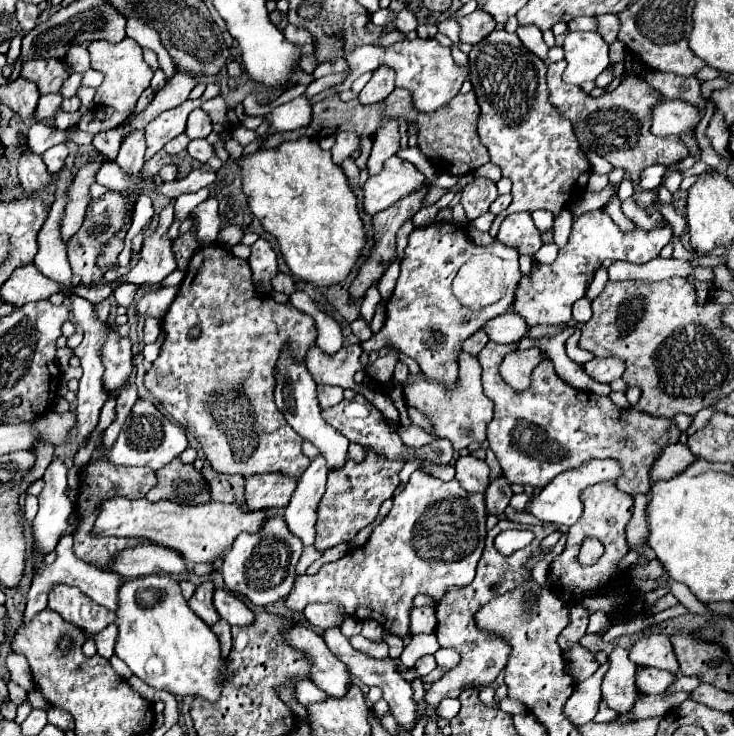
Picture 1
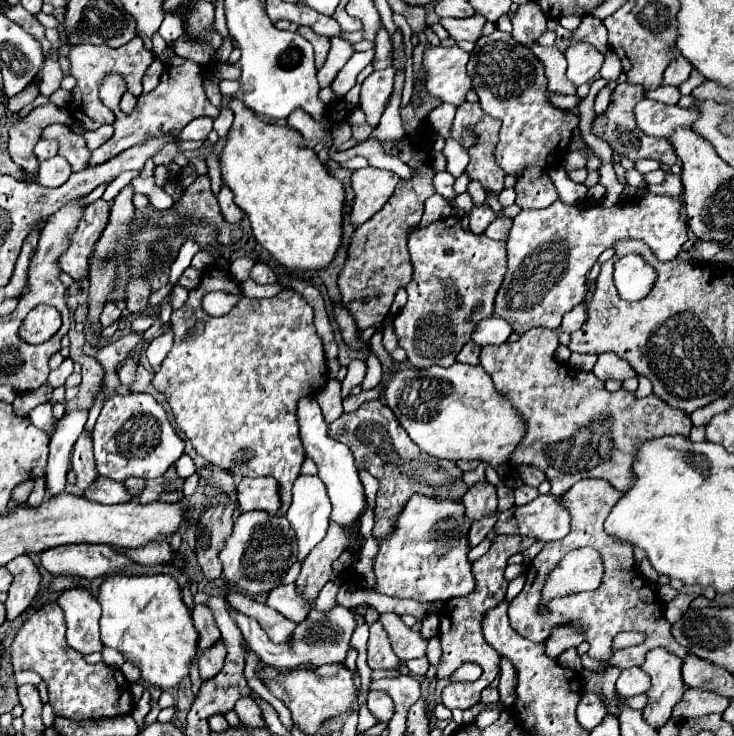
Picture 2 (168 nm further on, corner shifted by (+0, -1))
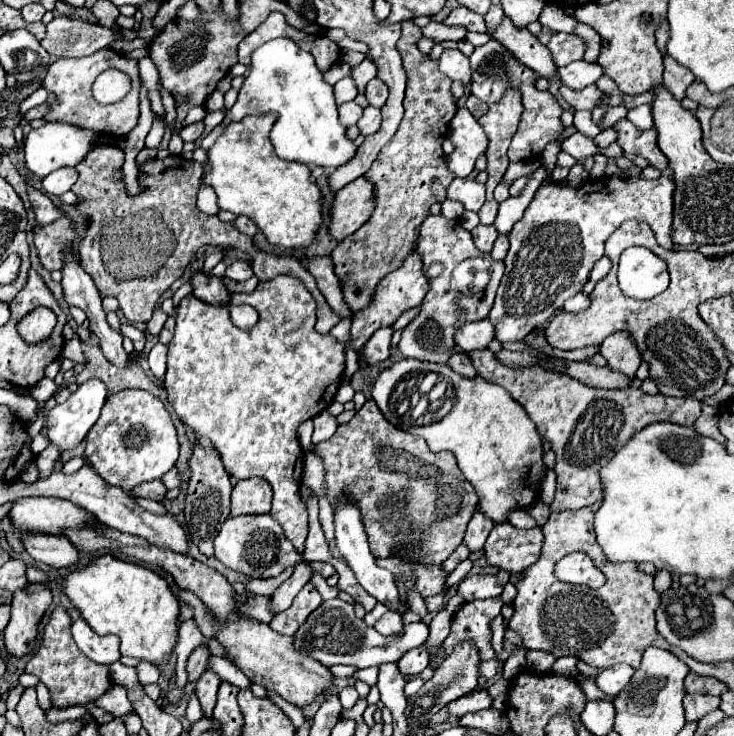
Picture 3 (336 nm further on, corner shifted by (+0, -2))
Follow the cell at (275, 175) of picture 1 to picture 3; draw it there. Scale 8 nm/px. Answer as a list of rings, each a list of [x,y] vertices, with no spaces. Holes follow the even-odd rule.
[[[267,113],[249,115],[237,123],[231,123],[221,135],[221,139],[217,139],[215,145],[209,149],[207,159],[211,163],[211,171],[207,173],[205,183],[215,189],[221,209],[249,217],[273,247],[279,247],[283,251],[291,251],[297,247],[305,249],[317,241],[317,233],[323,225],[323,193],[315,181],[311,183],[311,171],[307,165],[277,157],[269,137],[273,121],[275,117]]]

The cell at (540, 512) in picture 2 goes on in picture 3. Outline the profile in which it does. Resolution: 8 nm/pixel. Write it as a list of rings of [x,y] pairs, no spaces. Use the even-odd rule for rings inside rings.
[[[495,523],[485,541],[485,557],[491,565],[509,573],[525,571],[537,561],[543,541],[541,527],[517,529],[511,523]]]

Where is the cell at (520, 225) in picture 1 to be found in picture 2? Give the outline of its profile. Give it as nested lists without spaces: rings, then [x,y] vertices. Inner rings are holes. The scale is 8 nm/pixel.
[[[647,194],[647,196],[637,196],[635,200],[633,198],[621,200],[613,208],[607,208],[598,202],[583,206],[583,204],[563,204],[561,200],[555,200],[549,208],[543,210],[521,210],[513,218],[513,228],[507,238],[509,262],[507,262],[507,274],[497,292],[495,314],[507,320],[513,331],[520,334],[534,327],[557,328],[561,324],[563,314],[585,300],[587,272],[597,262],[599,254],[611,248],[615,242],[623,238],[643,240],[659,260],[673,260],[681,252],[681,246],[687,242],[687,224],[681,220],[681,208],[683,208],[681,198]],[[527,294],[543,294],[543,300],[531,302],[525,308],[521,308],[521,302]]]

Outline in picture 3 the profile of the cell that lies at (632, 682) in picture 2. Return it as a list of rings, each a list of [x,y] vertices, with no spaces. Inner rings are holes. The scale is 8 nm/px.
[[[629,665],[609,667],[597,675],[597,687],[607,695],[617,695],[629,685],[633,673],[635,673],[635,669]]]

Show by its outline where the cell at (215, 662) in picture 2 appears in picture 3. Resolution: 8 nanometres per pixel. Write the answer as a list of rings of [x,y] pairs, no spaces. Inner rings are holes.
[[[205,671],[197,679],[197,683],[195,683],[195,693],[197,693],[199,701],[201,701],[201,709],[203,709],[203,715],[205,717],[211,717],[213,715],[213,705],[215,705],[219,683],[221,683],[221,679],[213,671]]]

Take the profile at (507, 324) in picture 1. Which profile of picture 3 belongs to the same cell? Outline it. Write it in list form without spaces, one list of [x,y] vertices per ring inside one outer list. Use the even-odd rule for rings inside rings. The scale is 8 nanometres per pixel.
[[[489,319],[463,325],[455,333],[455,343],[467,353],[475,349],[487,349],[493,339],[495,339],[495,325]]]

